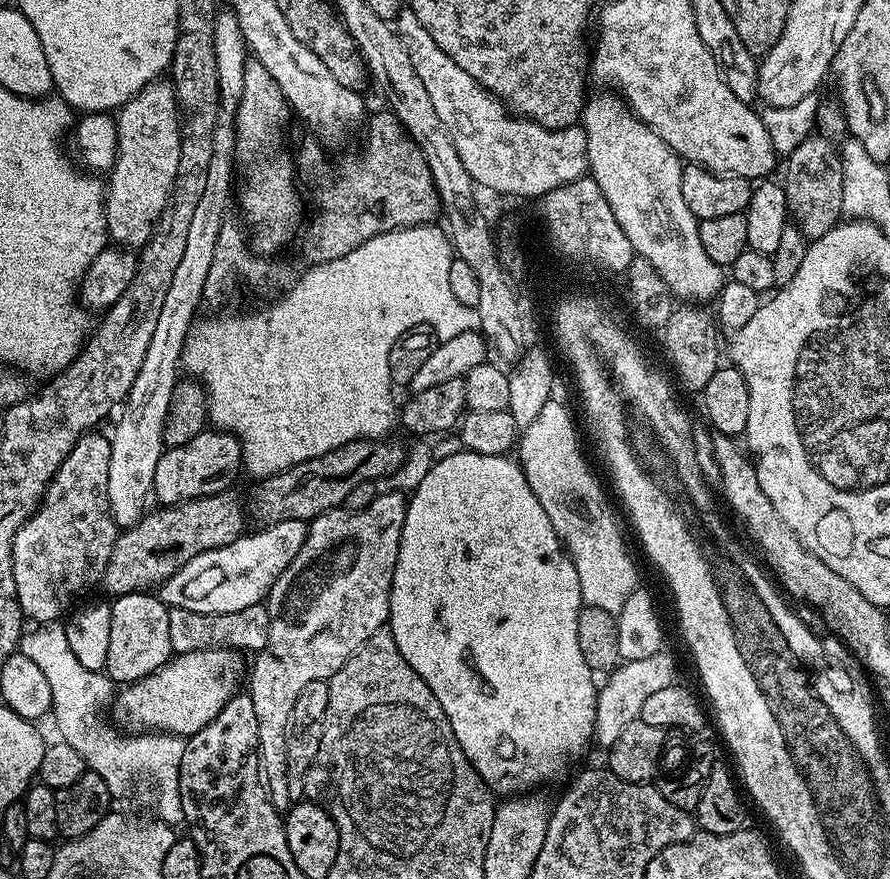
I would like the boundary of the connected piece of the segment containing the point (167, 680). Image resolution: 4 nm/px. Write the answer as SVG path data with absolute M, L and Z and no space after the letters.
M207 648L173 655L154 674L119 689L114 700L115 719L121 725L129 724L132 730L155 730L161 734L190 737L210 723L228 699L237 695L239 688L236 687L239 684L241 687L246 672L244 660L241 653L231 648Z

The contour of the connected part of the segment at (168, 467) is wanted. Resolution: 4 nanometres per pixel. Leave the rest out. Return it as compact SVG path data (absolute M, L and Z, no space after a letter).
M205 430L190 438L190 442L163 452L158 462L158 470L154 470L152 496L160 506L213 496L229 491L233 487L236 475L241 475L241 472L240 444L236 437L230 432Z

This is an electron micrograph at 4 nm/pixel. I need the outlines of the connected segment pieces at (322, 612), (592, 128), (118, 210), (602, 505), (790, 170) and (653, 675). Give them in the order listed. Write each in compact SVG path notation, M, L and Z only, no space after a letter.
M381 491L364 510L348 512L341 506L322 514L308 524L302 550L294 554L290 566L278 574L268 592L266 607L270 614L270 638L266 647L255 653L253 660L256 661L253 664L251 661L246 676L246 695L254 702L254 714L258 717L260 781L278 810L287 809L293 803L286 782L286 722L290 722L290 710L294 710L298 694L302 694L308 683L331 680L375 632L387 625L390 586L394 582L394 566L398 562L398 546L407 509L408 500L402 493Z
M608 95L612 96L589 99L582 113L582 127L588 139L588 172L592 180L598 182L598 190L602 190L622 234L630 238L633 253L658 270L662 282L666 282L673 297L680 302L711 301L718 292L718 268L710 262L706 250L702 250L702 238L698 238L700 225L696 216L690 214L686 198L682 198L682 161L676 151L666 146L666 142L662 142L654 130L650 130L650 126L632 115L627 103L619 95Z
M171 79L151 80L141 92L119 108L114 119L118 130L118 150L116 161L106 176L104 213L108 223L109 237L117 245L136 250L144 245L155 232L156 223L162 210L166 210L166 202L170 198L170 190L178 174L178 158L182 154L180 111L176 105L176 92L172 89Z
M549 399L534 422L523 429L518 440L518 462L575 566L581 601L616 616L630 594L637 591L638 570L606 494L582 454L574 422L556 400Z
M805 136L802 146L787 153L788 165L784 168L784 193L789 217L800 227L809 241L820 240L822 234L841 223L842 210L842 162L840 148L828 136Z
M661 650L650 655L649 658L625 661L607 675L605 684L597 691L596 718L593 739L595 743L607 750L618 740L622 731L630 722L639 719L642 705L655 691L675 683L676 664L673 658Z

